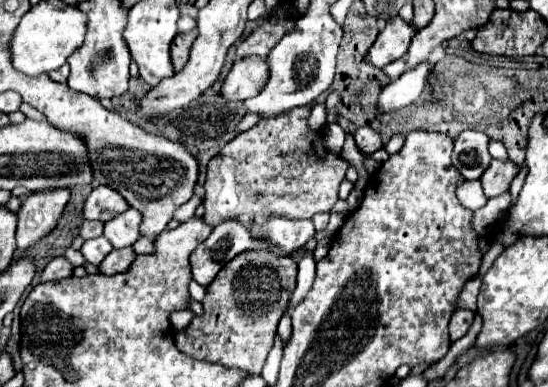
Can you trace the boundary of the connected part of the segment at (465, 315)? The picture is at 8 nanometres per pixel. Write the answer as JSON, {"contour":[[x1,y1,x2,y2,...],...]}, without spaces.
{"contour":[[457,309,455,313,453,313,453,317,451,317,451,321,449,321,449,335,451,335,451,341,457,341,457,339,461,339,467,331,469,331,469,327,471,327,471,323,473,323,473,311,469,311,469,309]]}

